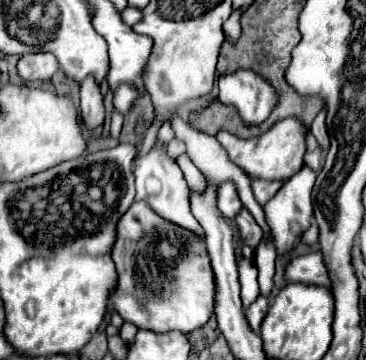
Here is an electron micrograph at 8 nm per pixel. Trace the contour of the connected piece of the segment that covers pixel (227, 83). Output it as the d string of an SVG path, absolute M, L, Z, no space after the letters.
M240 69L218 79L220 101L236 105L246 125L260 125L268 119L270 111L278 103L274 87L264 77L250 69Z

